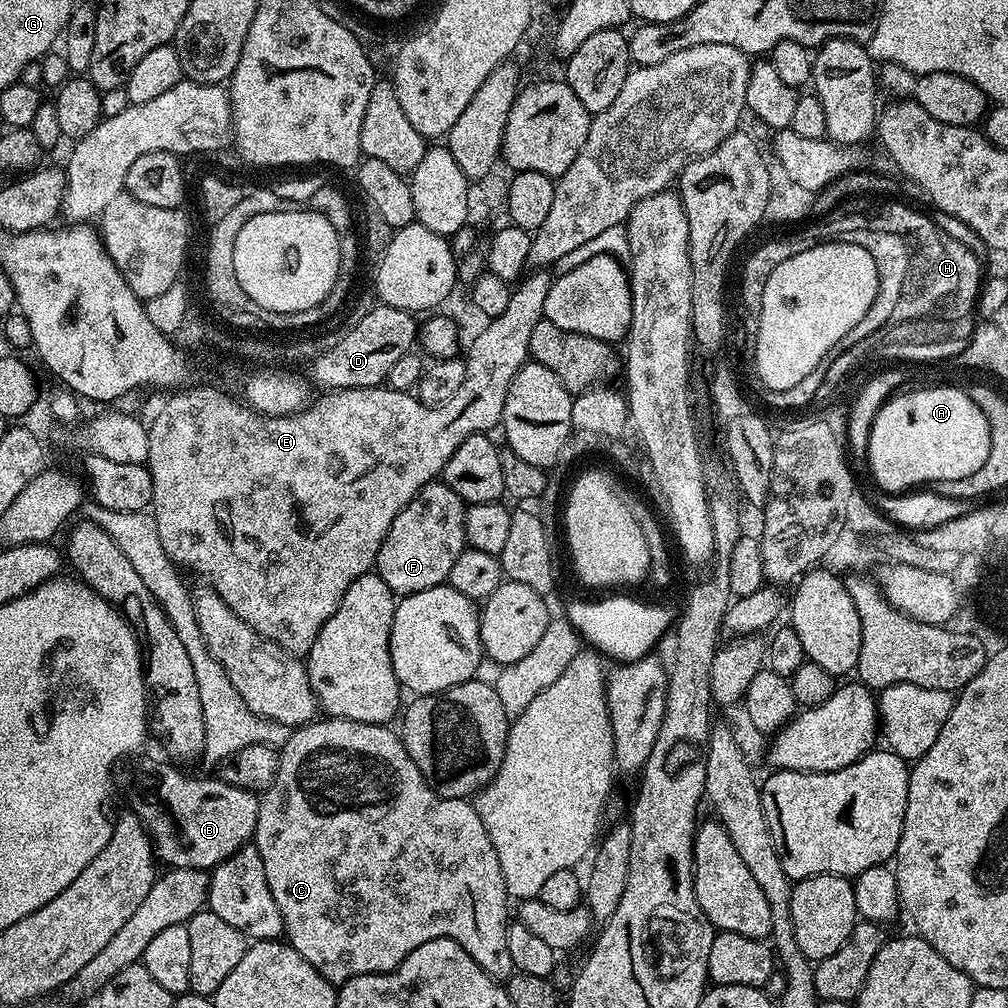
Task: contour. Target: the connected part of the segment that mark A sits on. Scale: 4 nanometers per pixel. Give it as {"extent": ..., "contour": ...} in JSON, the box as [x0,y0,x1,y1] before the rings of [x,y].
{"extent":[866,388,992,493],"contour":[[[920,388],[917,392],[901,391],[899,394],[893,395],[887,399],[880,407],[880,412],[876,416],[876,420],[872,424],[872,433],[869,436],[868,453],[866,464],[872,467],[872,476],[876,479],[877,489],[883,490],[885,493],[907,493],[909,490],[915,489],[917,486],[932,486],[937,480],[964,480],[970,474],[980,472],[984,465],[988,463],[988,455],[990,454],[990,442],[992,435],[990,434],[990,426],[986,422],[986,414],[982,414],[982,410],[978,410],[978,406],[969,398],[967,391],[961,388]]]}

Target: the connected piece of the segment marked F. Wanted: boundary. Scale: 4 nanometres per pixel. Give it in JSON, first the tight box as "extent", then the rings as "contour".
{"extent":[374,482,466,597],"contour":[[[443,482],[427,484],[394,518],[376,555],[374,571],[390,586],[397,597],[418,594],[447,581],[458,554],[466,547],[464,509],[466,505],[450,486]]]}

